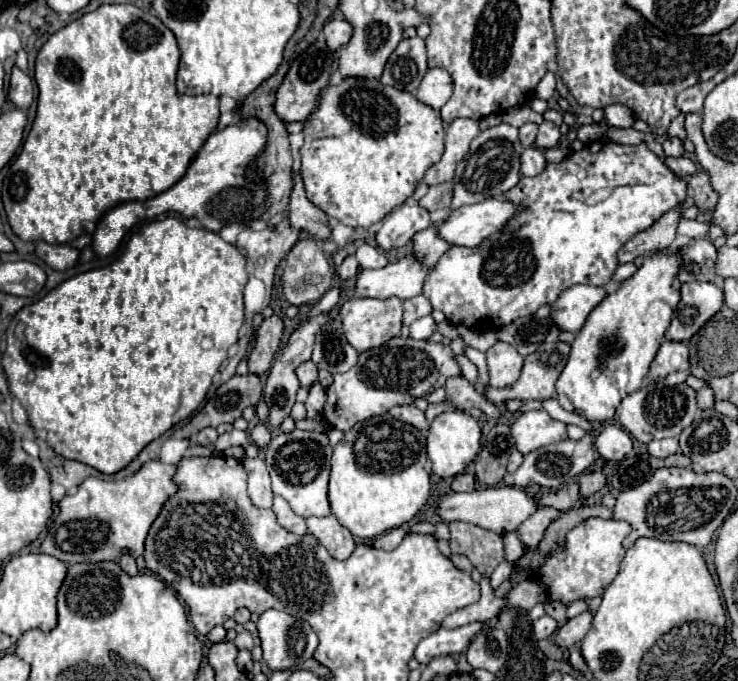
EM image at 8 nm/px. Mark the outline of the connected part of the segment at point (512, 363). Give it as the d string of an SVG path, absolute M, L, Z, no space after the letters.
M497 342L487 350L487 366L489 366L489 384L493 388L511 386L523 368L523 356L507 342Z

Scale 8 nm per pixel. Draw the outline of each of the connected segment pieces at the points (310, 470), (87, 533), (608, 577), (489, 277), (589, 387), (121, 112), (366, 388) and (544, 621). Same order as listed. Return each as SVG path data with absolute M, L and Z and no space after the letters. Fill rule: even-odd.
M293 430L293 432L281 432L271 438L265 454L267 470L271 474L273 492L279 494L289 502L295 514L309 518L309 516L329 516L329 474L331 474L331 456L333 446L329 442L327 432L307 432L307 430Z
M151 460L143 464L139 472L123 480L107 482L99 478L87 478L81 486L79 484L73 490L67 490L67 494L61 498L61 512L49 524L41 552L67 564L119 562L123 550L127 550L133 558L141 556L151 524L159 516L165 502L177 492L177 484L173 482L175 472L175 464Z
M589 518L567 534L563 550L557 550L547 556L547 562L543 564L543 568L537 570L535 580L547 586L551 600L561 600L565 604L571 604L573 600L581 598L599 596L619 572L619 564L625 558L623 540L629 534L631 526L627 522L615 518Z
M595 140L595 142L589 142L583 146L583 150L579 152L571 152L563 162L559 164L547 164L547 170L535 178L521 178L519 184L515 188L511 188L507 194L503 194L507 200L511 202L521 202L525 206L525 210L521 214L517 214L503 232L487 238L481 246L477 248L463 248L463 246L453 246L449 248L437 262L437 266L429 272L427 276L427 282L423 286L423 294L431 300L431 306L433 310L441 310L447 320L451 320L455 326L467 326L467 328L473 328L473 330L499 330L501 326L507 326L511 324L513 320L521 318L521 316L529 316L529 314L535 314L543 304L553 304L561 292L565 292L567 288L575 286L575 284L591 284L591 286L605 286L611 282L611 274L615 272L615 268L619 266L617 264L617 250L627 242L631 240L637 232L643 232L647 228L651 228L663 214L667 214L669 210L677 208L685 196L687 196L687 184L677 178L645 144L637 144L637 146L623 146L623 144L613 144L613 142L601 142L601 140ZM597 194L609 194L605 196L603 200L597 200Z
M655 252L653 256L647 256L641 268L625 282L621 282L621 288L611 292L601 304L593 308L589 314L585 326L577 332L575 342L571 344L571 354L567 360L567 366L563 368L559 380L557 380L557 400L567 412L583 414L589 422L607 422L613 420L613 414L617 406L621 404L621 398L639 390L641 382L649 370L651 360L655 358L661 342L665 340L665 330L669 328L673 308L679 302L679 286L677 280L677 254L663 254Z
M103 4L93 12L83 14L79 20L67 24L59 32L55 32L45 46L39 50L37 64L35 64L35 80L39 88L39 104L37 104L37 116L31 126L29 136L25 138L23 150L17 156L17 160L11 164L11 176L3 182L1 200L5 206L8 223L13 232L27 242L49 242L49 244L69 244L75 238L79 238L83 232L95 230L97 222L115 206L123 202L133 200L149 200L165 190L169 190L175 182L183 178L187 172L191 160L199 152L199 148L205 144L209 134L217 128L219 122L219 98L213 94L207 96L179 96L175 90L175 76L177 76L177 64L179 64L179 48L177 40L167 30L159 18L155 18L153 12L145 12L133 4Z
M395 336L383 346L361 352L357 366L333 376L333 384L327 388L323 416L329 426L347 432L357 422L383 414L393 406L413 404L417 398L427 398L433 390L445 386L447 378L453 376L461 376L461 368L449 346L437 344L433 340Z
M545 614L543 618L539 618L539 620L533 622L533 630L535 630L535 636L537 636L539 640L551 638L551 636L557 632L558 628L558 622L550 616L547 616L547 614Z

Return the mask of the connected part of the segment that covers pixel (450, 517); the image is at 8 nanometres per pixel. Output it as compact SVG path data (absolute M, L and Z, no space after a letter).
M495 486L495 488L479 488L467 494L447 494L439 502L439 516L447 522L461 520L461 522L471 522L475 526L481 526L485 530L491 530L499 536L505 536L509 532L515 532L519 524L529 518L537 510L537 504L521 490L521 488L511 488L511 486Z

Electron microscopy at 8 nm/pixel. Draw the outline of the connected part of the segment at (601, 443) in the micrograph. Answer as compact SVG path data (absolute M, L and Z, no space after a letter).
M607 424L595 440L595 448L605 460L619 462L631 452L631 438L619 424Z

